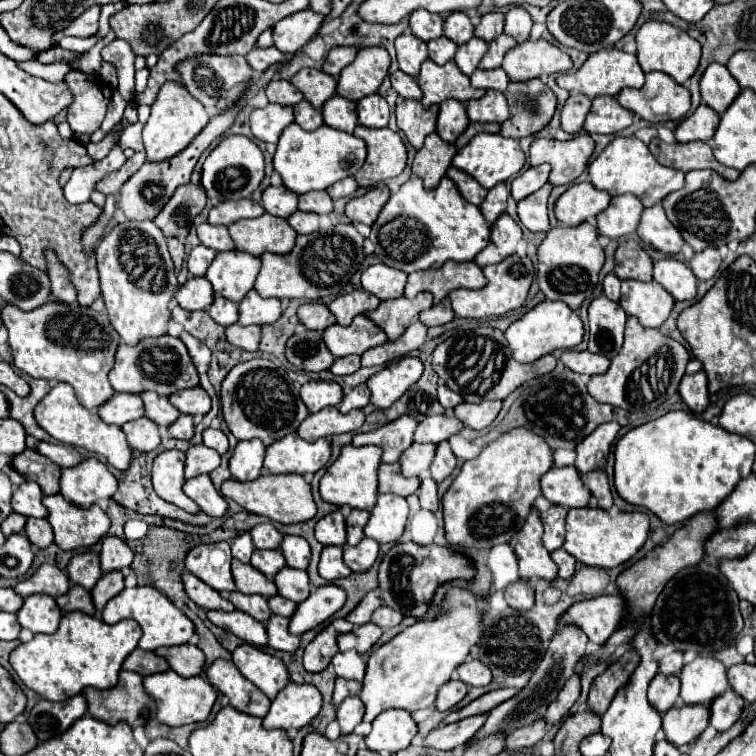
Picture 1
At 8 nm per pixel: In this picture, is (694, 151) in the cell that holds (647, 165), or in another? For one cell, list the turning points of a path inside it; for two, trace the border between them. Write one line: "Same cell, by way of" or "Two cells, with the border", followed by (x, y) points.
Two cells, with the border (648, 144), (649, 150), (657, 159), (657, 162), (660, 162), (663, 166), (675, 168), (675, 170), (681, 170), (681, 172), (685, 173)

